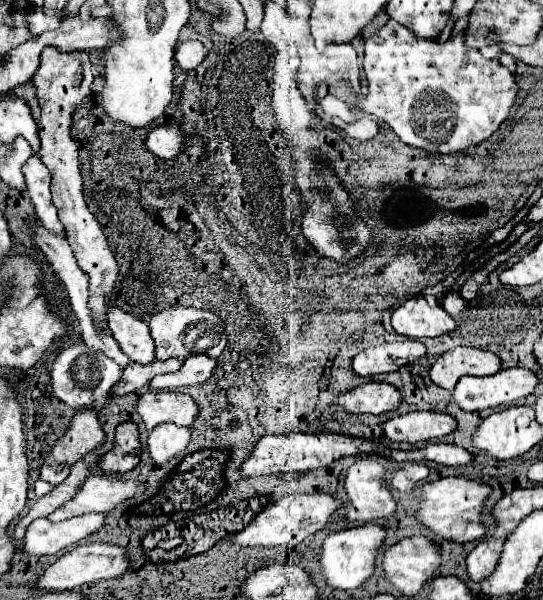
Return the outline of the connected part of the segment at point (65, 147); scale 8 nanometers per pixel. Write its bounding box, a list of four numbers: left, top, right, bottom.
[32,46,118,326]

